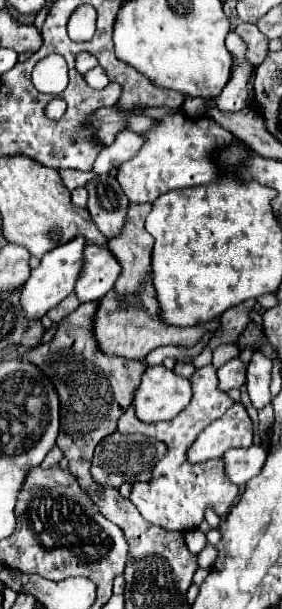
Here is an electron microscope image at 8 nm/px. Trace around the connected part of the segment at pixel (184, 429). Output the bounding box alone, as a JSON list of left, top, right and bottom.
[118,365,238,531]

